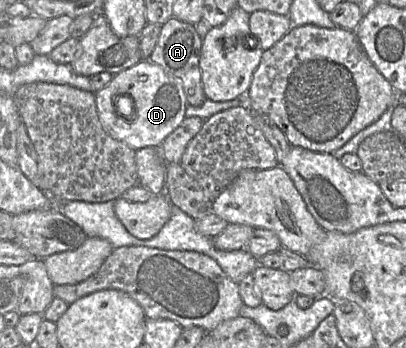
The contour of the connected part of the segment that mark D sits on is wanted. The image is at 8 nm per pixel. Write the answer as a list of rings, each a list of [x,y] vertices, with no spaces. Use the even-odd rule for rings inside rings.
[[[143,59],[116,73],[105,87],[95,92],[95,95],[103,129],[109,136],[134,150],[145,147],[159,148],[164,139],[186,117],[185,110],[188,104],[181,81],[149,59]],[[123,96],[129,96],[134,103],[133,113],[129,117],[121,116],[116,112],[115,102]]]

